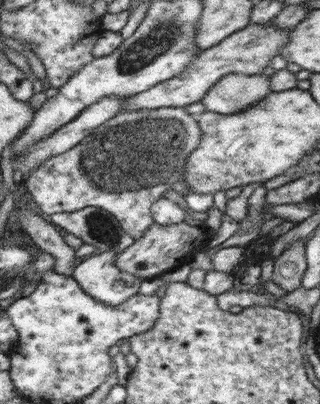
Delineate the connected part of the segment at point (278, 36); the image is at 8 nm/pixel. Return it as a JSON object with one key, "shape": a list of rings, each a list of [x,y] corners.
{"shape":[[[250,23],[242,30],[230,34],[228,38],[218,42],[216,46],[204,49],[199,53],[191,65],[179,73],[177,77],[170,78],[166,82],[157,83],[147,91],[134,94],[125,98],[125,105],[121,107],[122,112],[130,110],[158,109],[159,107],[179,107],[184,108],[191,103],[200,102],[201,98],[228,74],[241,73],[244,75],[260,74],[264,67],[270,65],[271,60],[278,54],[278,49],[288,41],[288,31],[286,29],[276,29],[272,24]]]}

